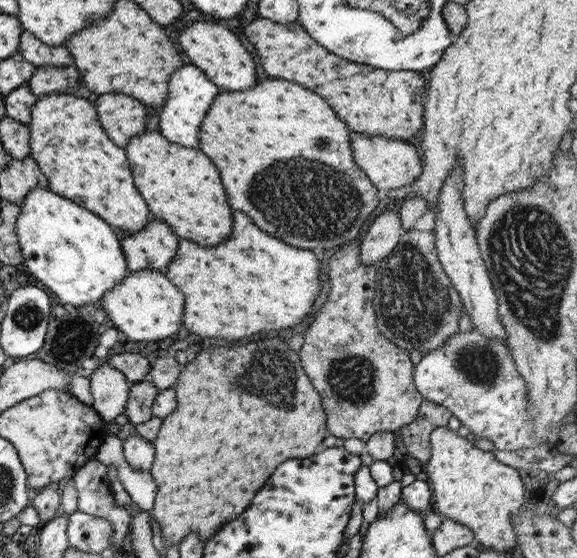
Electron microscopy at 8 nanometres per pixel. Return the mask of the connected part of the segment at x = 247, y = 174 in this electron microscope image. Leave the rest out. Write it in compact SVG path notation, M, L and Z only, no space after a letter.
M260 80L254 86L250 86L248 90L242 92L232 92L221 90L214 98L214 102L210 104L210 108L204 113L204 118L200 122L200 132L198 132L198 148L206 155L214 166L220 172L220 180L224 186L224 192L228 196L228 204L232 210L240 210L246 216L252 218L252 222L266 234L274 234L274 238L278 238L290 246L299 249L308 249L314 252L320 252L324 249L334 248L334 246L342 246L348 243L348 240L354 240L360 232L360 226L366 221L368 216L377 206L376 192L377 188L370 184L370 181L364 173L354 164L352 153L350 151L350 133L346 130L346 126L334 116L334 112L328 108L326 102L322 102L322 98L318 98L316 94L312 94L306 88L300 88L294 82L284 82L284 80Z

